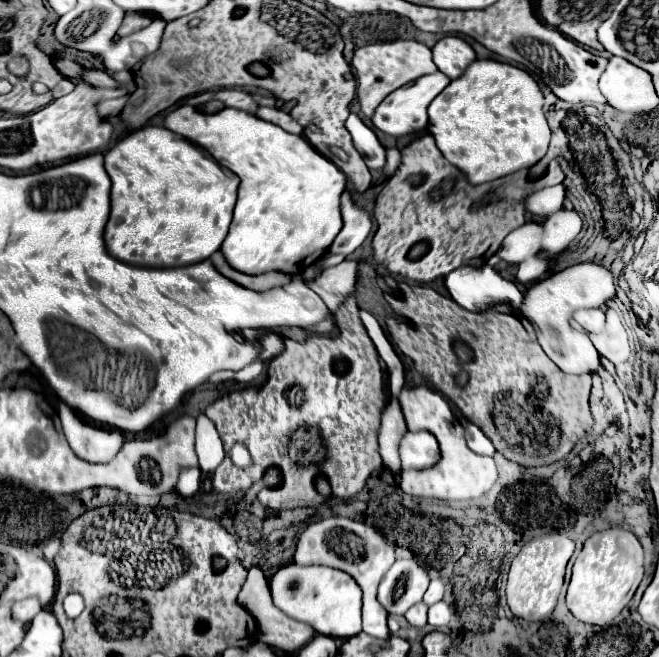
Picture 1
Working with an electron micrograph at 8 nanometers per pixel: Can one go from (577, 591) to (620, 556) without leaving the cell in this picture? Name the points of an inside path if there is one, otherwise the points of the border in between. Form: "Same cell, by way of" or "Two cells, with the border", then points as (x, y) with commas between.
Same cell, by way of (607, 562)

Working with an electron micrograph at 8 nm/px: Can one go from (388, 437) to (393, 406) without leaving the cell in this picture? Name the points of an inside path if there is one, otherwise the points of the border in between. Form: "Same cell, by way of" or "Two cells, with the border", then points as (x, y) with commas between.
Same cell, by way of (391, 422)

